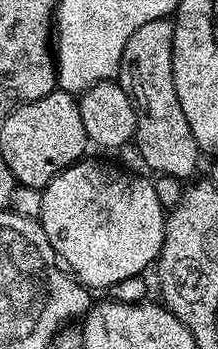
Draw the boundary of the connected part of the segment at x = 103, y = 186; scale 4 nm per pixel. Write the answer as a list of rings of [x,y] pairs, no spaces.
[[[83,159],[75,161],[64,171],[60,171],[41,190],[42,230],[48,235],[48,243],[62,259],[63,265],[91,291],[109,291],[112,283],[120,279],[143,276],[146,268],[157,262],[166,230],[167,210],[163,209],[160,199],[156,199],[153,180],[146,177],[129,177],[114,165],[102,161]]]

